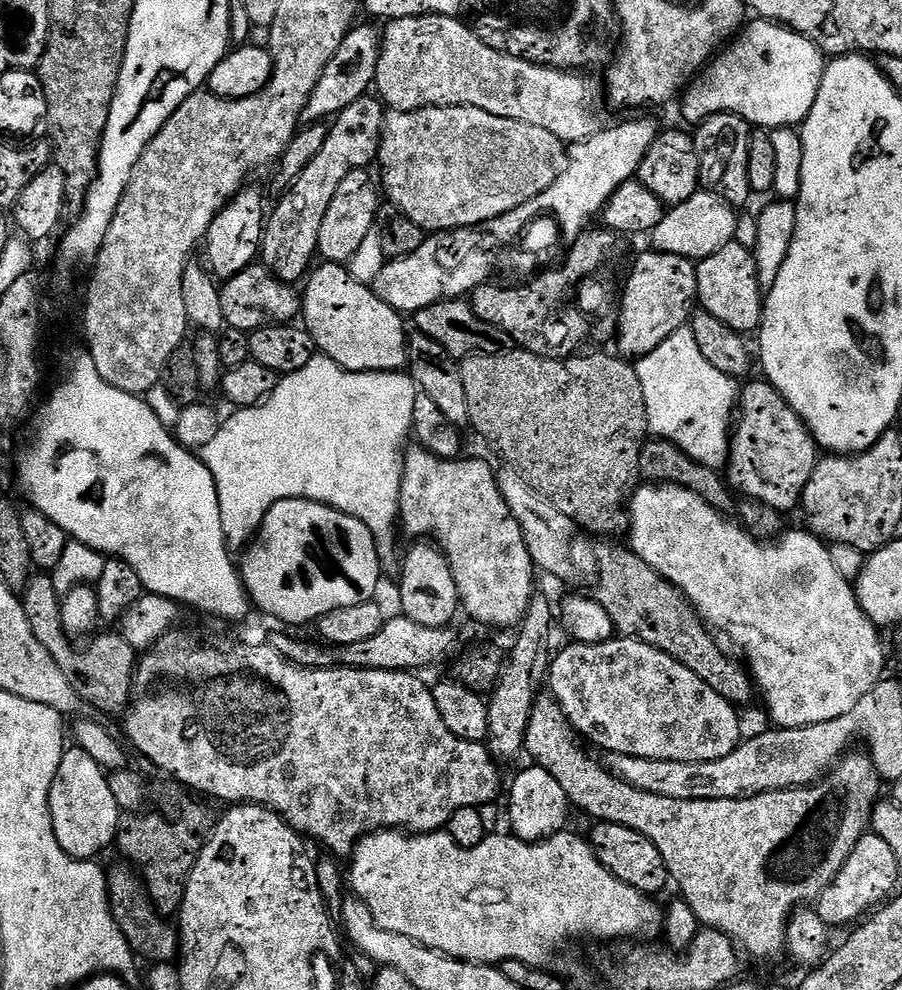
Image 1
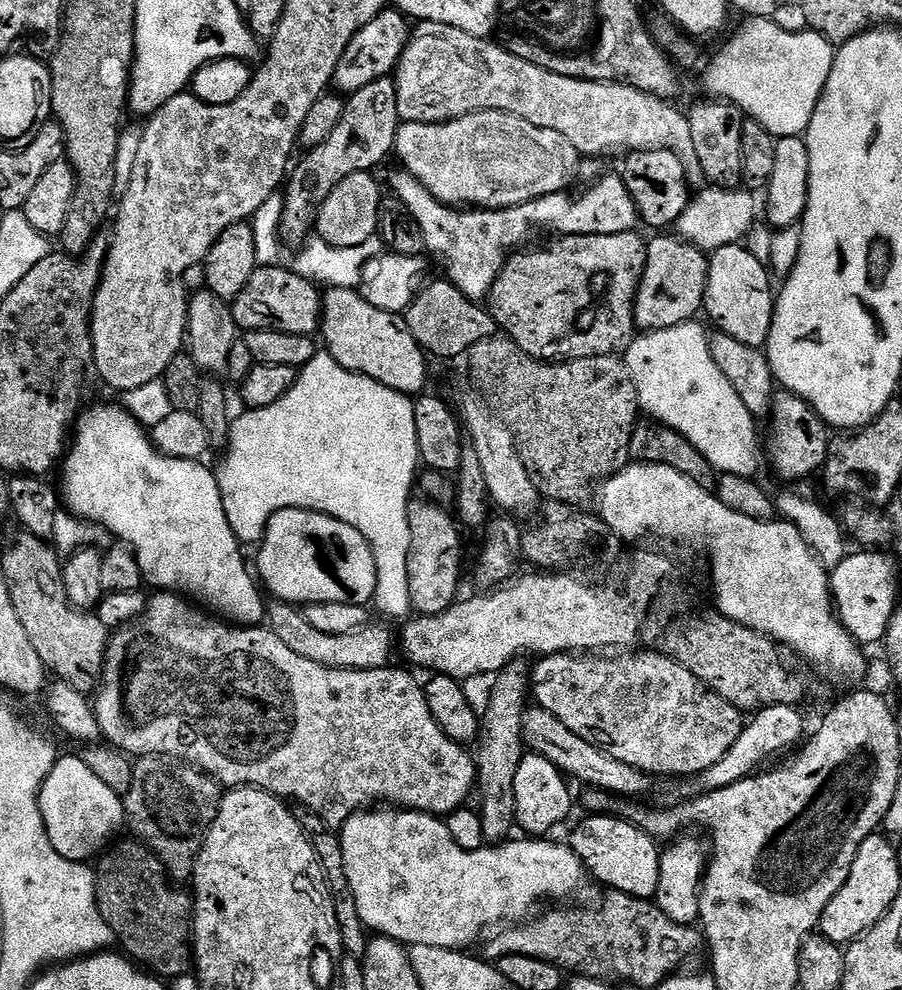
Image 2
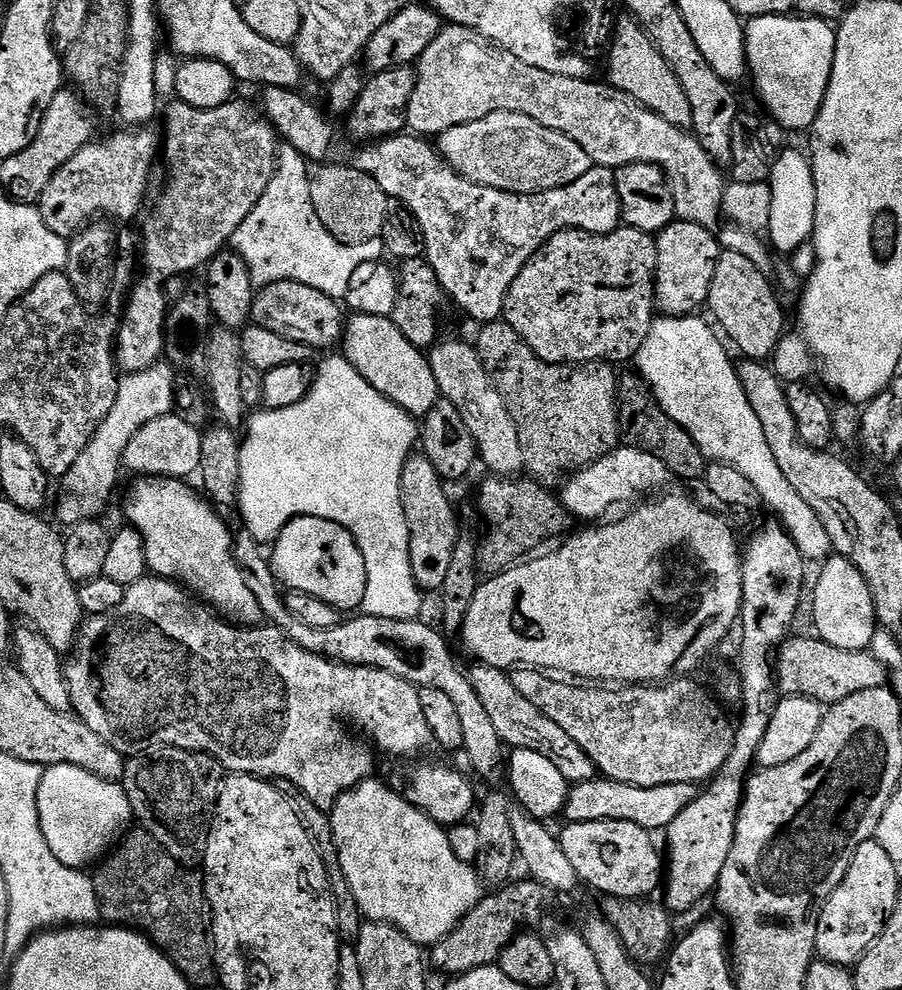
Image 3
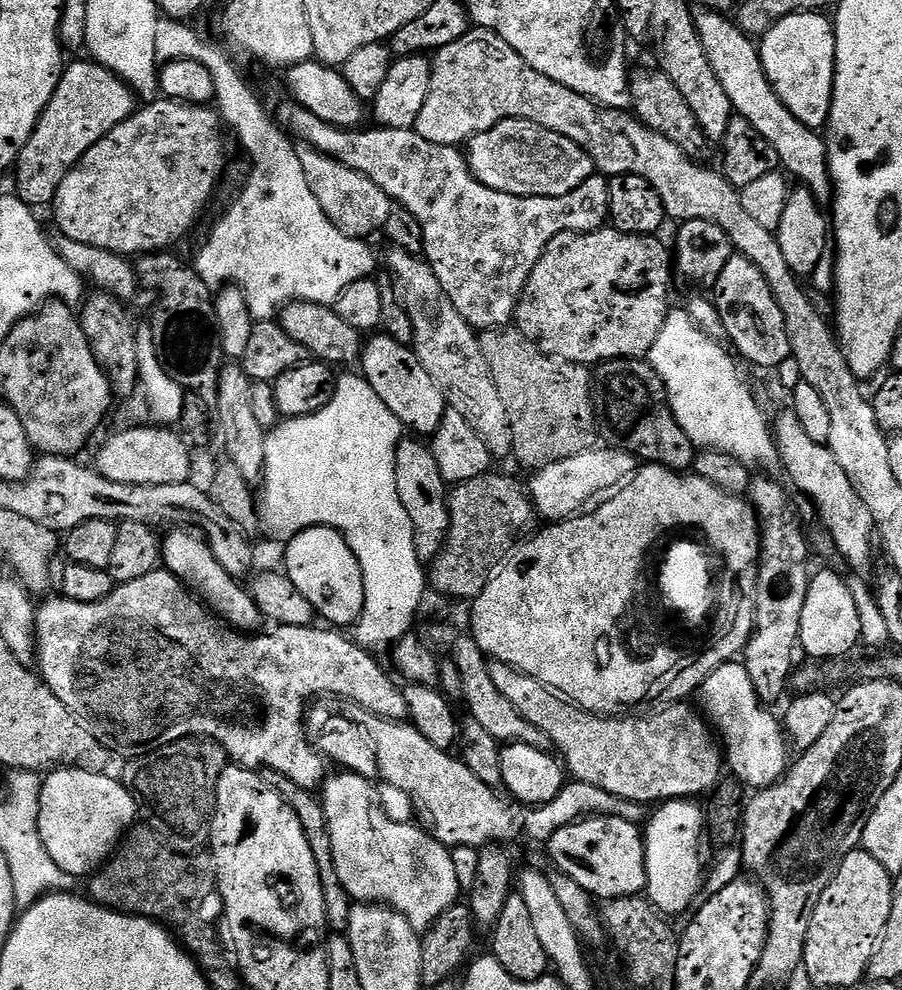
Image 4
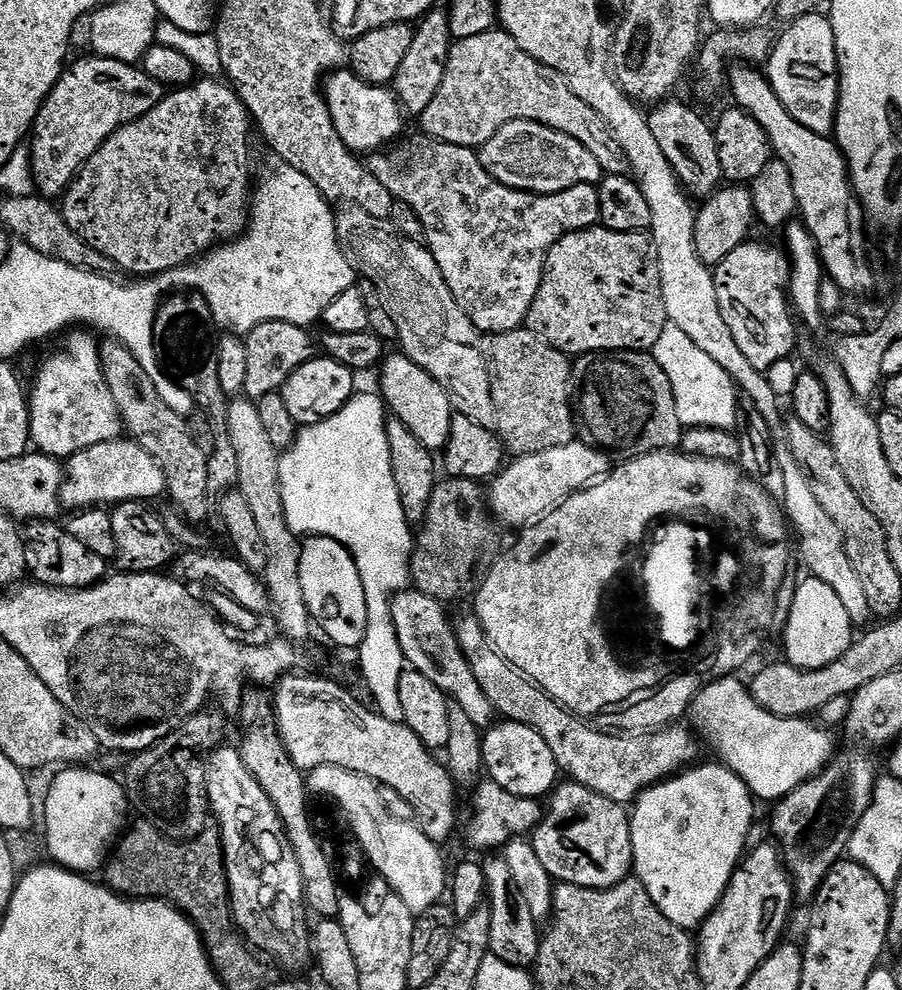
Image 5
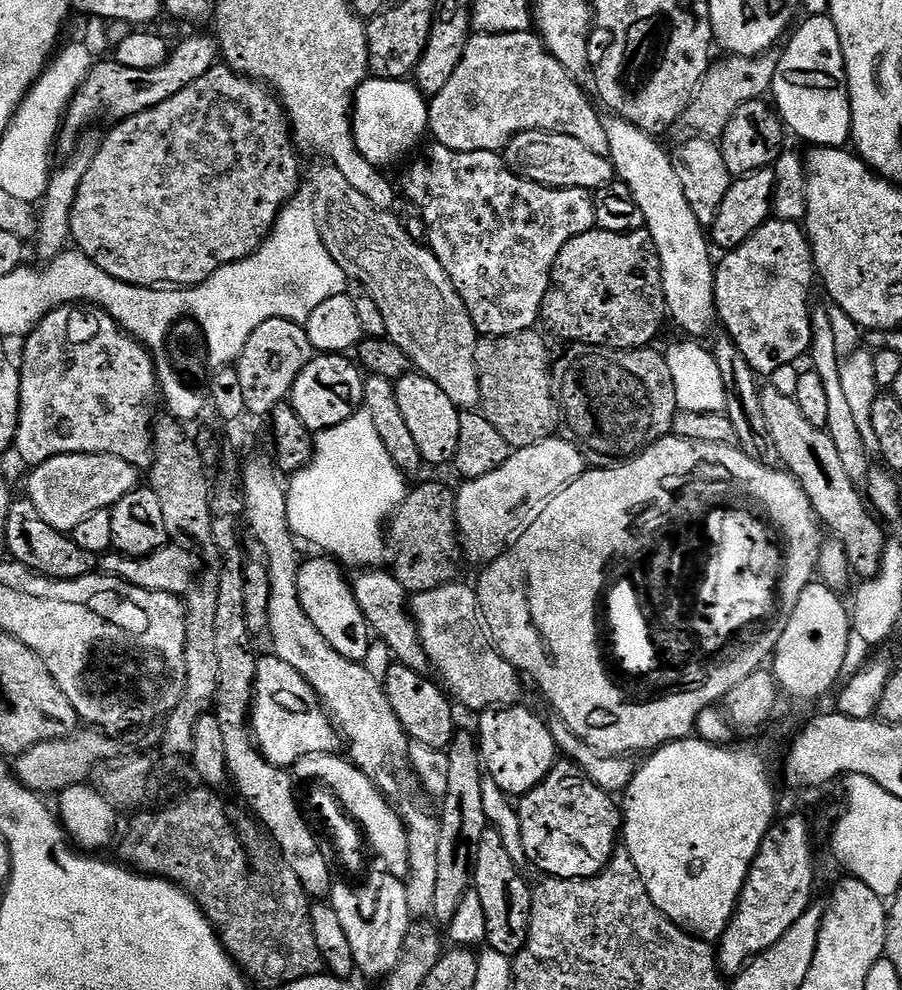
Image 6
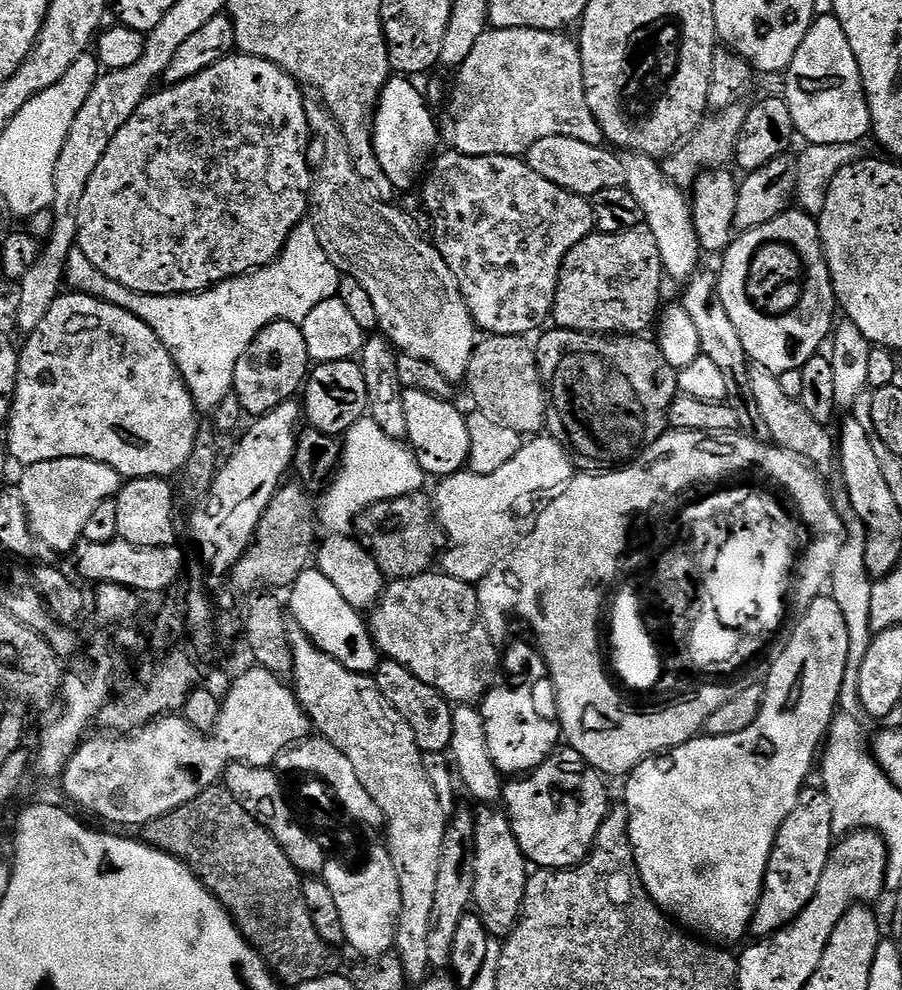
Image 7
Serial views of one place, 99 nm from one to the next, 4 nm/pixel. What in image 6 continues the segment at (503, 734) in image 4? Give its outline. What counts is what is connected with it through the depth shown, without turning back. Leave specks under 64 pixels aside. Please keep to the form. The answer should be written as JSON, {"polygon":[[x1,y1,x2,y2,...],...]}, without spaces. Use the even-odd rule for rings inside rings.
{"polygon":[[364,570,357,576,360,577,357,580,353,579,351,581,352,593,362,610,362,614,366,618,369,629,387,646,389,652,392,653,399,663,410,666,416,672,427,673,430,668,428,655,424,652,424,647,420,641,420,631,416,628,416,622,410,615,409,593,405,592,404,588,392,576,391,571,388,570]]}

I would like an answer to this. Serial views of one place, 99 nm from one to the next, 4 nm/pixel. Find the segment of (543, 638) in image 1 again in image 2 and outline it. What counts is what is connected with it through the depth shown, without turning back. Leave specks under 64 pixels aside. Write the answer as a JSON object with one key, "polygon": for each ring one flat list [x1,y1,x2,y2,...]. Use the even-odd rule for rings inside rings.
{"polygon":[[524,658,511,660,501,672,495,673,491,681,492,693,488,696,488,705,484,712,482,708,478,737,480,756,478,752,475,757,476,788,478,796,480,792,478,811,482,818,482,834,485,841,492,846,505,843,517,827,514,777,518,775,518,766,526,755,524,713,530,707,530,664,526,661]]}

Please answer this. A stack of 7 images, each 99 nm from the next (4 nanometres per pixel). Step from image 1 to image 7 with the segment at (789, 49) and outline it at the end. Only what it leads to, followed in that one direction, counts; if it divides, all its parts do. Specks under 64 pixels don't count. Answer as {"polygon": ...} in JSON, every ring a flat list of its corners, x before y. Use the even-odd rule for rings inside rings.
{"polygon":[[836,15,816,16,813,19,806,38,802,38,802,46,798,46,782,80,782,95,790,106,796,131,801,137,805,136,808,144,860,144,863,136,867,137,871,133,872,119,864,93,864,79,858,70,858,58,854,58,854,50,850,50,846,30,842,30,842,22,838,22]]}

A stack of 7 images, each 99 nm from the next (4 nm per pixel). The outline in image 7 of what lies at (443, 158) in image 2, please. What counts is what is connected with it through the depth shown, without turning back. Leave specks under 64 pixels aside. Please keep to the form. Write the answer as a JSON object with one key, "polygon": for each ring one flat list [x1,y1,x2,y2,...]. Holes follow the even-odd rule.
{"polygon":[[569,136,542,138,542,142,534,142,534,146,530,146,526,159,534,174,542,174,542,178,585,198,598,194,598,190,622,188,626,185,623,159,608,146,578,142]]}

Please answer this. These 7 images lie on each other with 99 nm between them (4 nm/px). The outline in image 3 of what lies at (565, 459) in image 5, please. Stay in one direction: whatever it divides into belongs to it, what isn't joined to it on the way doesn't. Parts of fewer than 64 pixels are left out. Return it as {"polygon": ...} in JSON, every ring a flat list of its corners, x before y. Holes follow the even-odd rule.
{"polygon":[[618,446,612,452,605,452,600,459,595,460,587,468,581,468,579,472,569,475,563,481,564,489,558,492,558,500,569,515,577,521,580,519,584,520,580,522,596,522,607,517,604,515,607,514,608,508,614,507,615,504,624,504,627,500,635,501,640,498,635,498,635,496,640,496,643,492,648,492,651,488,666,483,667,480,670,480,669,470,666,466,662,466,662,462,658,462,658,458,654,458,654,454,646,454,642,450,634,450,627,446]]}

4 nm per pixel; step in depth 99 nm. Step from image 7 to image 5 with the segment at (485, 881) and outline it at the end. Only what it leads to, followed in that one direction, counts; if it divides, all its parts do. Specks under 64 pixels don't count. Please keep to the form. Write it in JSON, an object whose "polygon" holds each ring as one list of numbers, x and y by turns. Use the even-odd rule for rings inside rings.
{"polygon":[[492,854,489,860,483,861,484,877,488,883,486,889,486,904,490,908,490,946,489,953,502,962,506,962,515,968,531,969,538,958,540,949,541,929,530,914,530,905,524,901,523,895,518,891,518,885,510,871,510,866,506,866,503,855]]}

